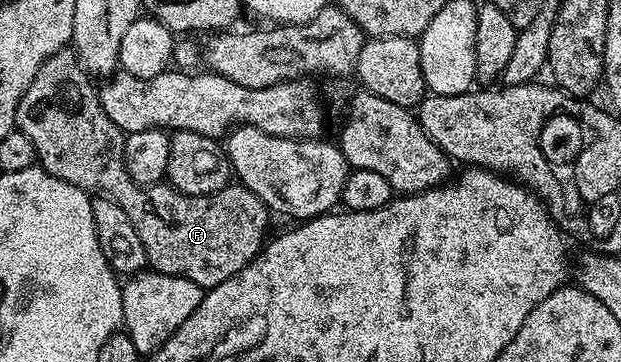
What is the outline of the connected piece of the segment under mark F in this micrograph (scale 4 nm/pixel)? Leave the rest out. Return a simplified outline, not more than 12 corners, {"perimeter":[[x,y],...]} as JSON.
{"perimeter":[[66,48],[19,100],[51,176],[117,202],[160,274],[202,288],[267,241],[247,187],[138,184]]}

